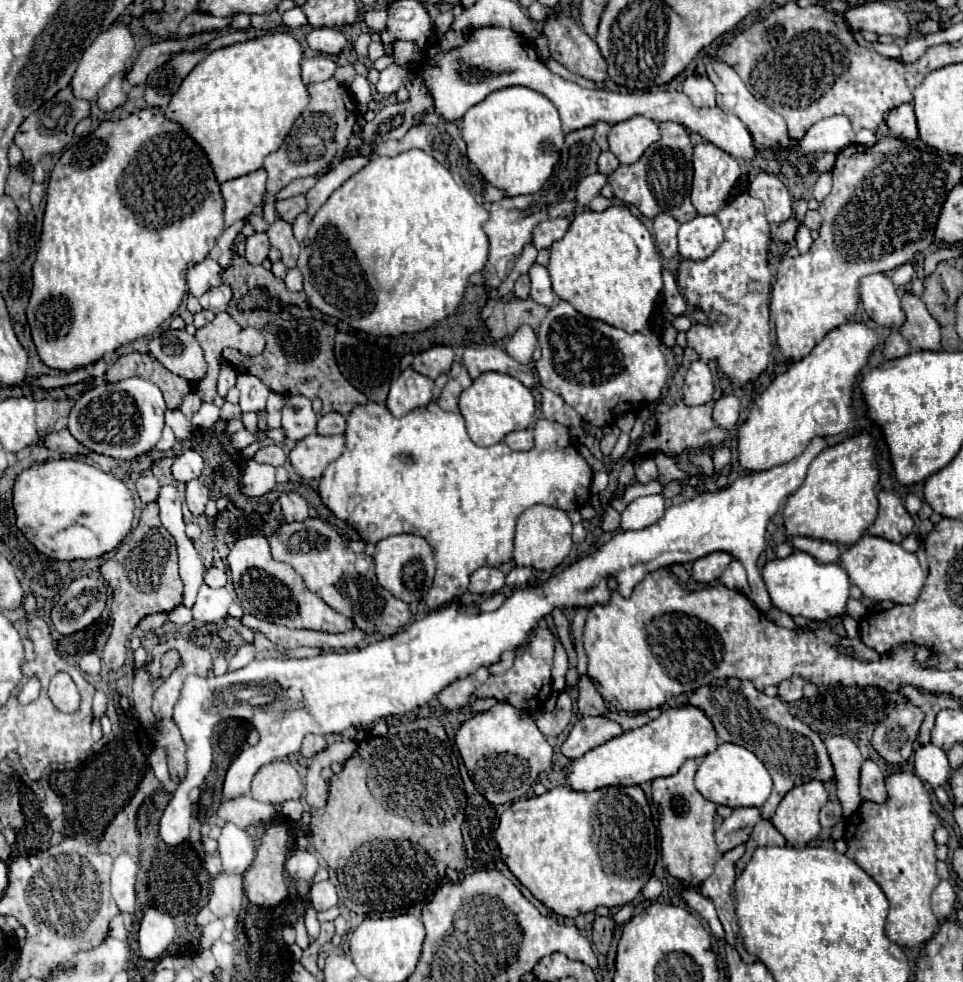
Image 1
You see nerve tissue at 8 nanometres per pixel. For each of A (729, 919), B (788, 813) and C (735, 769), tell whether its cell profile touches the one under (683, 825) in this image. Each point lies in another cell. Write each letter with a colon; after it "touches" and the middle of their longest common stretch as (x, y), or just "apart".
A: touches (712, 871)
B: apart
C: touches (698, 789)

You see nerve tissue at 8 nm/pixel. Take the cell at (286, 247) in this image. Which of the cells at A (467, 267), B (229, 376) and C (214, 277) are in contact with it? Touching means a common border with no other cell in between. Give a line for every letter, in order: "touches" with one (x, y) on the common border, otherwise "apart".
A: touches (298, 255)
B: apart
C: apart

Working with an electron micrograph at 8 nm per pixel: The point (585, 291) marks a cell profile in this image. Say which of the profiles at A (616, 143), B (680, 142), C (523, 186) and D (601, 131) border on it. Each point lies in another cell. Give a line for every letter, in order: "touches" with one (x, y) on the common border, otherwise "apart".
A: apart
B: touches (624, 204)
C: apart
D: apart

